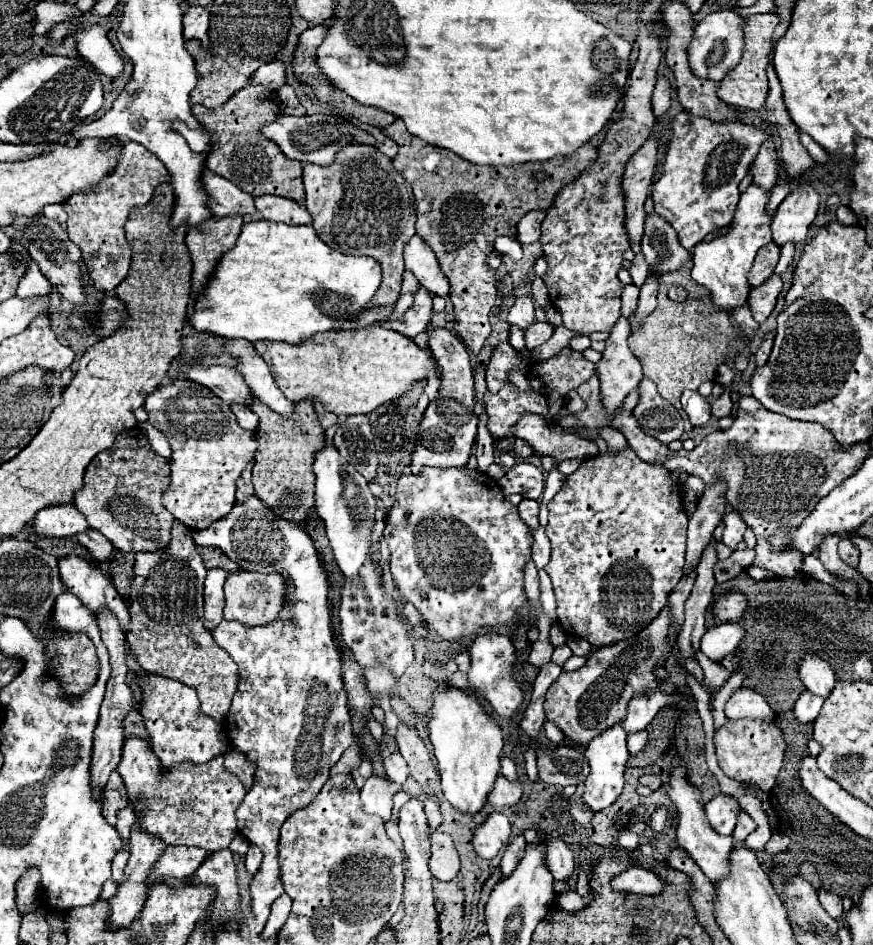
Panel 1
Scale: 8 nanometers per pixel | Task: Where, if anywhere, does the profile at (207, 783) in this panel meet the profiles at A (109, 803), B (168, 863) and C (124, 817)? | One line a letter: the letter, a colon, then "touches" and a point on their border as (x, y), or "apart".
A: touches (124, 785)
B: touches (190, 845)
C: touches (134, 810)

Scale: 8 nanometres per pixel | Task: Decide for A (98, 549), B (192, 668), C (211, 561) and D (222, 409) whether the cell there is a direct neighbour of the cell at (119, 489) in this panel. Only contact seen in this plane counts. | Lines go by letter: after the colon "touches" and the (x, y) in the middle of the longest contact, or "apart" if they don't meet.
A: touches (104, 536)
B: touches (162, 547)
C: apart
D: touches (165, 490)

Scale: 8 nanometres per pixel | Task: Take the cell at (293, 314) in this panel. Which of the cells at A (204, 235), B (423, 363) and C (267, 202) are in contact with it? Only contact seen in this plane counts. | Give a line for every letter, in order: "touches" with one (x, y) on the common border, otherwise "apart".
A: touches (217, 260)
B: touches (305, 338)
C: touches (285, 223)

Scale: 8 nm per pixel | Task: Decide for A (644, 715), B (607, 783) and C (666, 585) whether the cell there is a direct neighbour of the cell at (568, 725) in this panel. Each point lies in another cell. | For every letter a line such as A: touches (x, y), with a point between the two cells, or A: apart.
A: touches (633, 697)
B: touches (600, 734)
C: touches (631, 636)

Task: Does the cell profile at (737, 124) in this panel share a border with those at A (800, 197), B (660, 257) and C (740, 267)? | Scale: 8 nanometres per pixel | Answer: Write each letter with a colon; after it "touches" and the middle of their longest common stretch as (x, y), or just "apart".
A: apart
B: touches (673, 229)
C: touches (735, 208)

